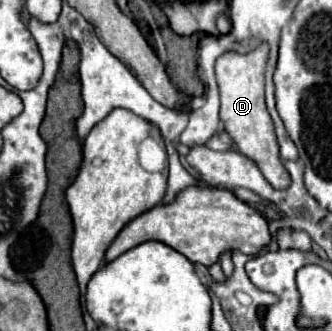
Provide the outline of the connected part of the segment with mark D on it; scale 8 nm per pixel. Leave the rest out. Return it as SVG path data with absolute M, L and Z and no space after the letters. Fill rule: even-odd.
M261 43L257 49L253 49L245 55L237 53L237 51L227 51L217 59L215 75L217 75L217 83L219 83L219 93L221 93L221 121L225 123L225 131L233 137L239 151L257 163L257 167L265 175L265 179L275 189L285 189L285 187L289 187L291 177L279 157L275 125L273 125L273 119L265 105L267 57L269 57L269 45Z

